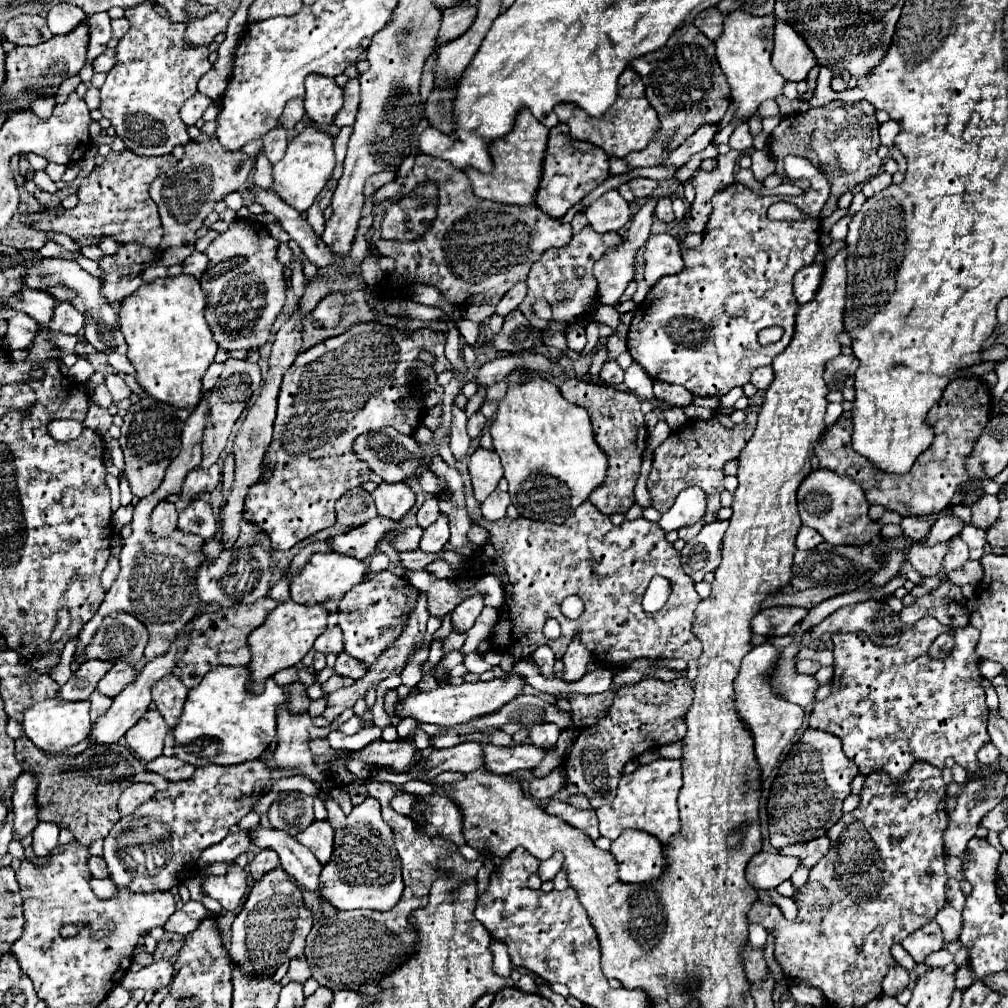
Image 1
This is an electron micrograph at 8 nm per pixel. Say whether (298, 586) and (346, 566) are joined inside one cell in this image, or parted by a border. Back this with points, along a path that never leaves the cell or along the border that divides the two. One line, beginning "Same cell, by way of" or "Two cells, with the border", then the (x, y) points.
Same cell, by way of (322, 581)

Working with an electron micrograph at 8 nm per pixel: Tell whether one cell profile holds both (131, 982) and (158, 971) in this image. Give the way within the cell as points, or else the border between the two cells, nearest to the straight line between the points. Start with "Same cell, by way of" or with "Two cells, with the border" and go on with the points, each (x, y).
Same cell, by way of (144, 981)

